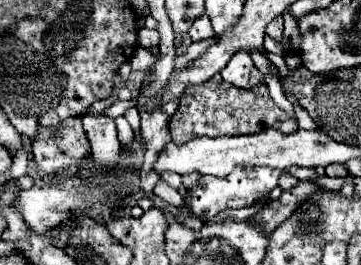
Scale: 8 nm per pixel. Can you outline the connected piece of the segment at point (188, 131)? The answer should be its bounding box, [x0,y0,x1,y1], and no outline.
[169,74,298,143]

